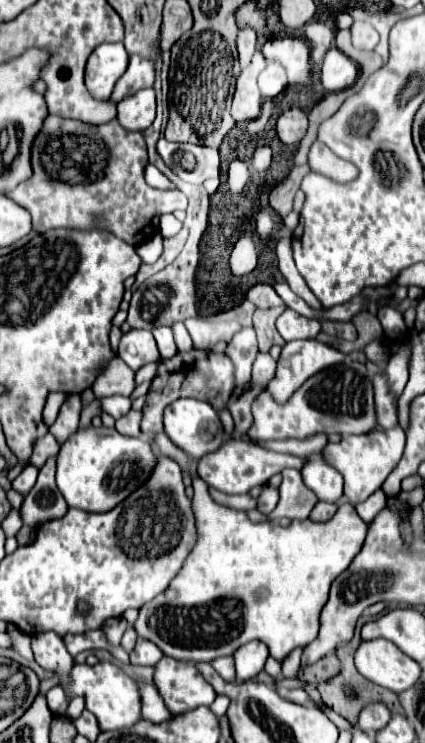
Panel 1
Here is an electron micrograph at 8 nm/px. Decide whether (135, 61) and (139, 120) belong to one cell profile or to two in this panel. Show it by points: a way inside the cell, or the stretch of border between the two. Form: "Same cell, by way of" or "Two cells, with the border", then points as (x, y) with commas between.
Two cells, with the border (117, 105), (122, 100), (124, 100), (124, 98), (137, 94), (140, 90), (145, 90), (146, 88), (152, 87)

